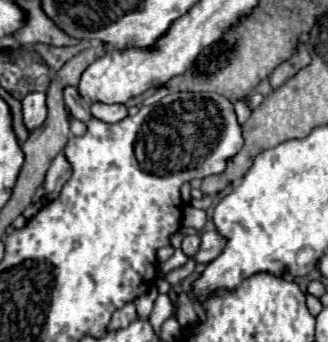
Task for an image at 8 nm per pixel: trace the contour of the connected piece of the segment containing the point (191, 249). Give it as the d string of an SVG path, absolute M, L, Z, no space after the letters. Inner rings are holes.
M186 235L184 241L182 241L182 251L188 255L188 257L194 257L200 249L200 237L198 235Z

